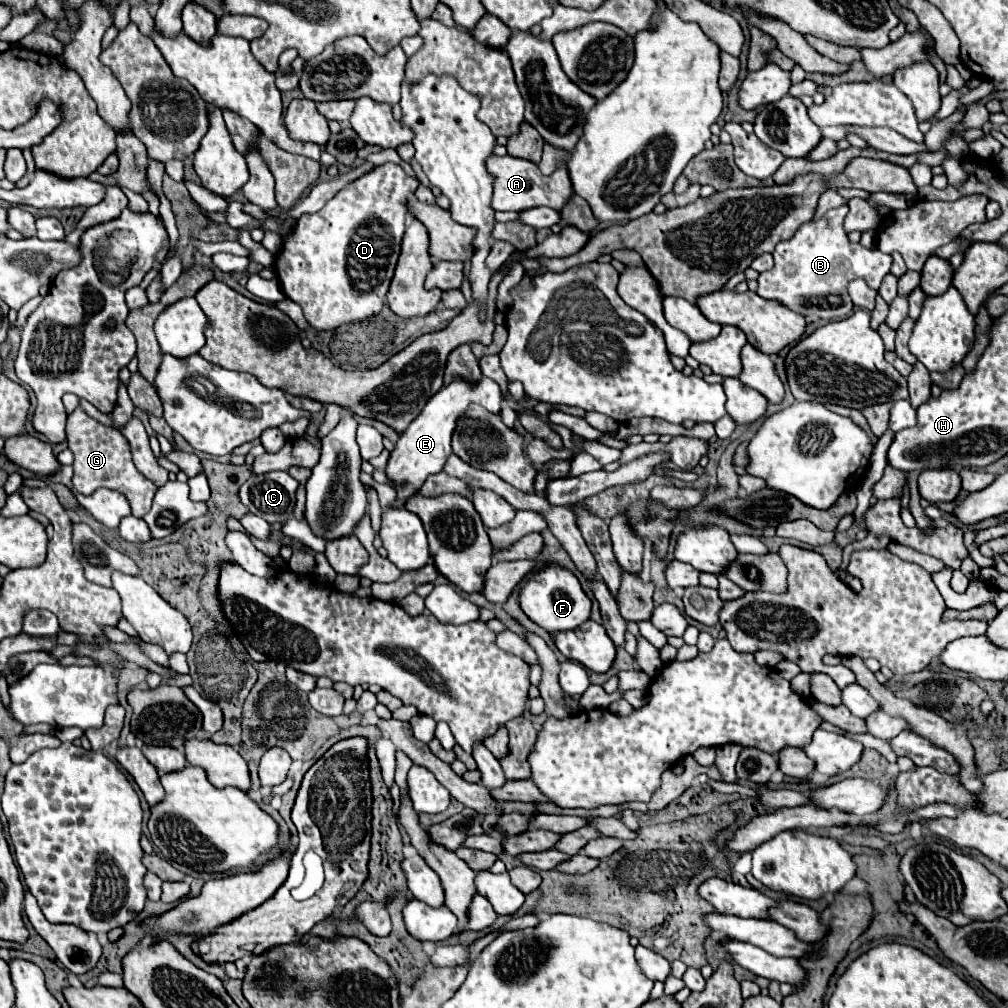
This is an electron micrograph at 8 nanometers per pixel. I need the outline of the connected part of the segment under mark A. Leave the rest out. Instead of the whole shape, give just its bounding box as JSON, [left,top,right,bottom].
[486,156,574,212]

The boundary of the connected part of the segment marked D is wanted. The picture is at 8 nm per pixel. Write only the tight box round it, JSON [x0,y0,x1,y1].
[274,164,418,330]

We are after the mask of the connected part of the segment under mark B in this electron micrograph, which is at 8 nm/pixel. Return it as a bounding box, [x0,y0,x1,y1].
[758,204,892,320]

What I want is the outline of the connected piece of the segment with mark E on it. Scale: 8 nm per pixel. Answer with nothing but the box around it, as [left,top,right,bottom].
[386,376,502,506]

